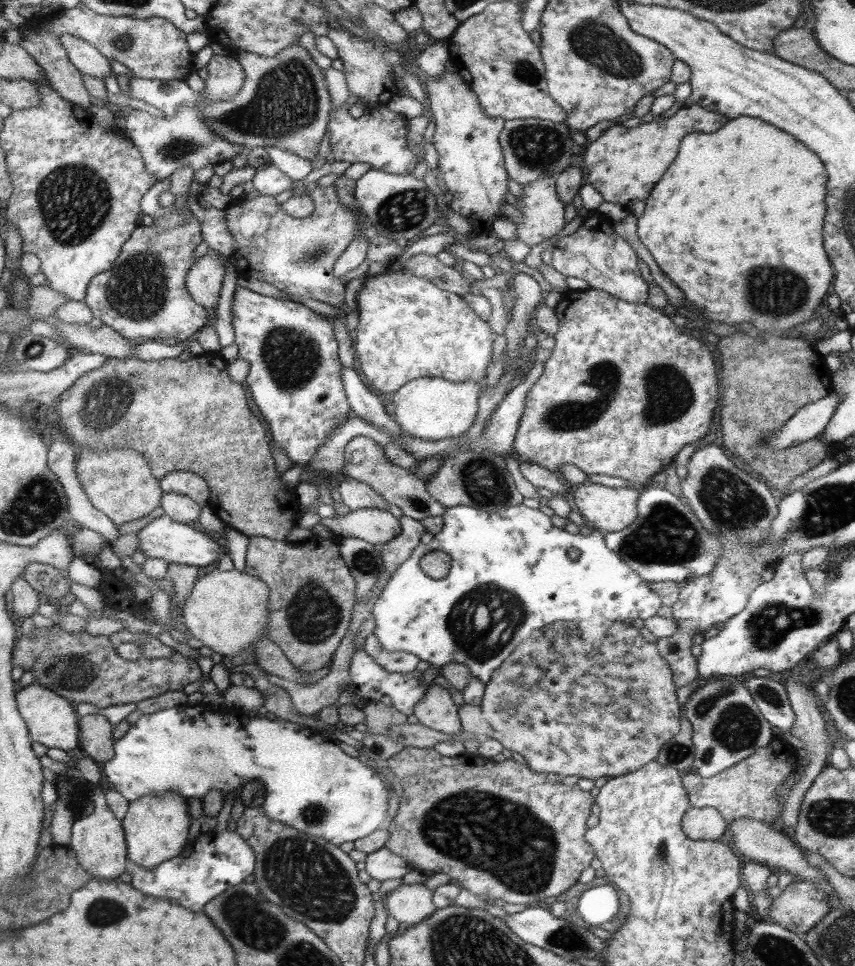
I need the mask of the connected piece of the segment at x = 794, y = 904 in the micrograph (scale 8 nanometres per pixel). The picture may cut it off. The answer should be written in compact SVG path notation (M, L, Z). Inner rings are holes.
M794 880L782 893L772 898L768 916L786 930L802 936L830 911L826 896L810 882Z

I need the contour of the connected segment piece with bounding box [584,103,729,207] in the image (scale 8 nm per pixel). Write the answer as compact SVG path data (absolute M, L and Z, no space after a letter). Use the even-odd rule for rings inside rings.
M689 103L670 118L658 118L632 128L626 128L622 124L614 125L602 131L597 140L590 141L586 146L584 183L596 188L606 202L630 207L637 200L648 198L653 186L676 158L680 142L687 134L720 130L728 122L729 119L723 114Z

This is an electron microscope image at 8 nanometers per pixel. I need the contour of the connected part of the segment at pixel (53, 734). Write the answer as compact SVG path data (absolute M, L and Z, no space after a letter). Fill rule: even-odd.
M35 682L24 688L18 687L15 696L19 713L26 721L30 738L34 742L40 742L48 748L61 748L65 751L79 746L79 716L71 701L58 696L56 692L52 694L52 690L44 690L44 686L36 686Z

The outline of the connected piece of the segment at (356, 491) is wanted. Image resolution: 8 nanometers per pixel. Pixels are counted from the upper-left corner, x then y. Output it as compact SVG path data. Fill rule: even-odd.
M345 477L336 488L340 492L342 503L348 508L358 510L361 508L389 509L388 502L376 494L370 486L352 477Z

